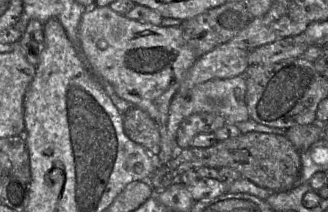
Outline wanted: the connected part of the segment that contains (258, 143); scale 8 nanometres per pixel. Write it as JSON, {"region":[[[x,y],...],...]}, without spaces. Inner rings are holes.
{"region":[[[258,132],[240,134],[238,137],[217,142],[208,148],[177,150],[168,163],[157,165],[155,162],[155,171],[148,178],[153,196],[171,184],[179,182],[179,177],[184,172],[201,167],[231,168],[259,187],[274,193],[287,192],[300,184],[301,154],[285,135]]]}

